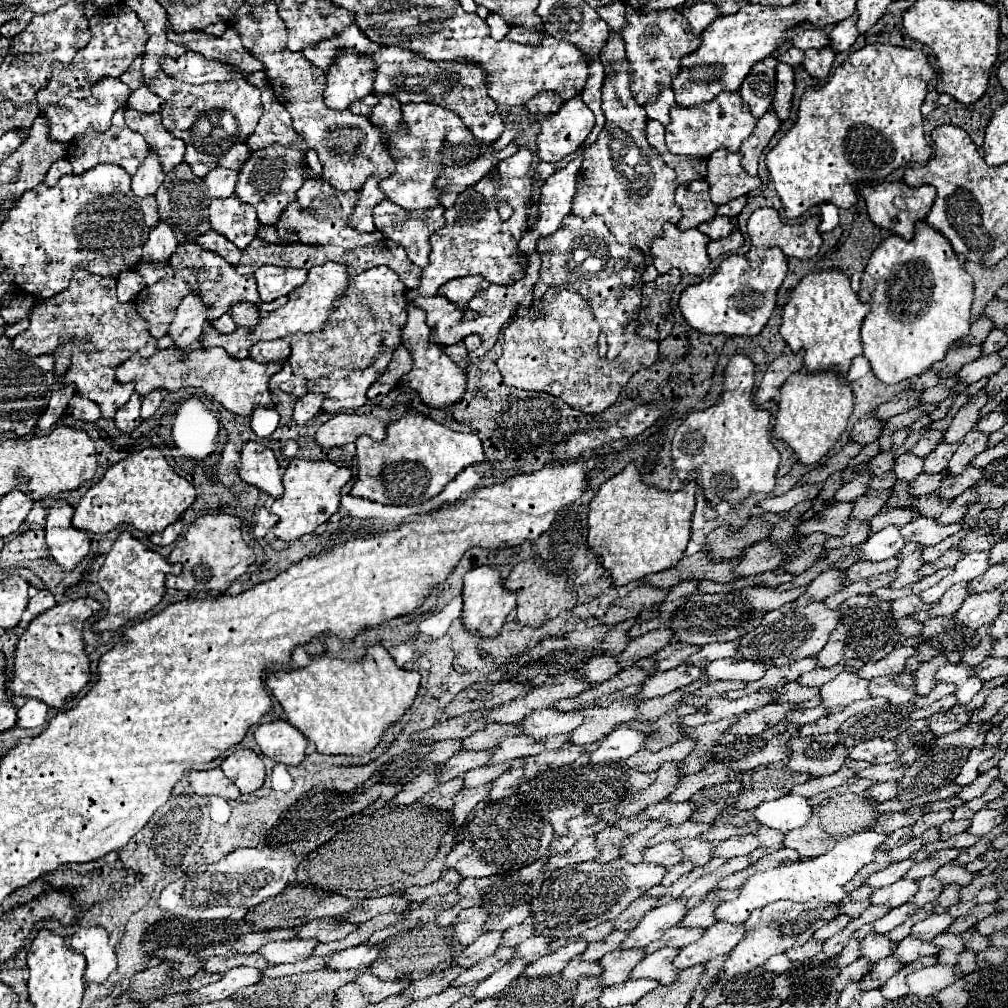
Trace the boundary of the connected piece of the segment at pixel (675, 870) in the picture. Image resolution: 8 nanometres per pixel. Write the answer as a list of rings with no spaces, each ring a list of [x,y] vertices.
[[[690,861],[681,862],[672,866],[670,871],[666,873],[664,881],[662,881],[660,885],[656,885],[654,889],[650,889],[646,895],[656,895],[656,897],[658,897],[658,895],[664,895],[673,883],[678,881],[683,875],[692,872],[695,868],[697,867]]]

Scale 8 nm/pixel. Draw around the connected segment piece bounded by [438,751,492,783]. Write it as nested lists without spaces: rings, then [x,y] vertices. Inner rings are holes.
[[[462,751],[460,755],[454,755],[450,757],[444,765],[442,765],[442,771],[438,773],[438,783],[444,783],[448,779],[454,779],[454,777],[460,777],[462,773],[470,771],[470,769],[476,769],[476,767],[482,767],[488,763],[490,759],[490,751],[478,751],[478,753],[470,753],[470,751]]]

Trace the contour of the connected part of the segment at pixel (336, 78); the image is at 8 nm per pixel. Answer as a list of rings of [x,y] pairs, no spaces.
[[[340,49],[324,75],[326,75],[324,99],[326,99],[326,105],[332,109],[348,109],[350,103],[354,103],[374,91],[374,87],[372,87],[374,85],[374,63],[370,63],[370,55],[364,55],[358,51]]]

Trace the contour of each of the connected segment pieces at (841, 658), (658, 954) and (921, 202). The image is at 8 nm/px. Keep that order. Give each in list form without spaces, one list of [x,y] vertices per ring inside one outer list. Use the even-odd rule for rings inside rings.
[[[856,595],[846,599],[840,605],[840,611],[842,611],[842,619],[838,621],[838,627],[834,629],[834,633],[830,633],[826,647],[818,655],[814,655],[820,667],[832,667],[852,659],[860,659],[864,663],[878,661],[898,645],[916,645],[920,641],[918,635],[922,623],[914,621],[912,617],[892,619],[890,601],[880,601],[870,595]]]
[[[662,947],[650,955],[646,955],[630,973],[632,979],[654,979],[658,983],[672,983],[678,977],[678,971],[672,967],[672,959],[678,949]]]
[[[892,181],[892,183],[878,183],[878,185],[860,185],[860,195],[866,201],[868,217],[878,225],[888,229],[890,233],[902,235],[904,239],[912,239],[914,223],[922,221],[926,213],[932,207],[932,201],[936,197],[936,189],[930,185],[922,187],[910,187],[904,181]]]

